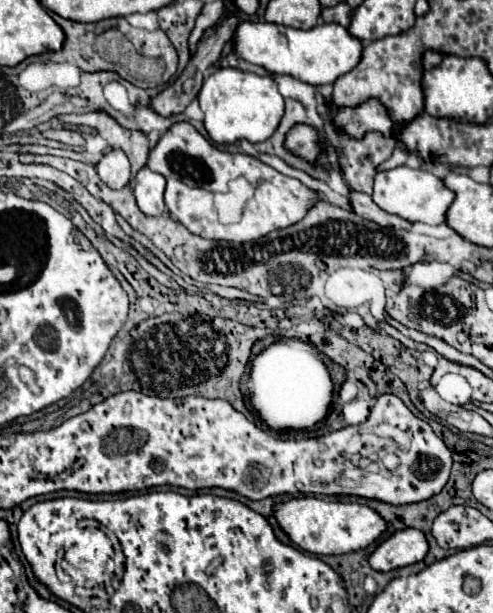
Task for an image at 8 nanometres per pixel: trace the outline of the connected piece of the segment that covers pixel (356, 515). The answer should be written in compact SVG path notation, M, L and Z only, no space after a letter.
M298 497L286 503L278 503L274 507L274 515L280 527L300 549L316 555L344 555L358 549L366 549L388 529L388 521L382 519L368 505L322 501L318 497Z

